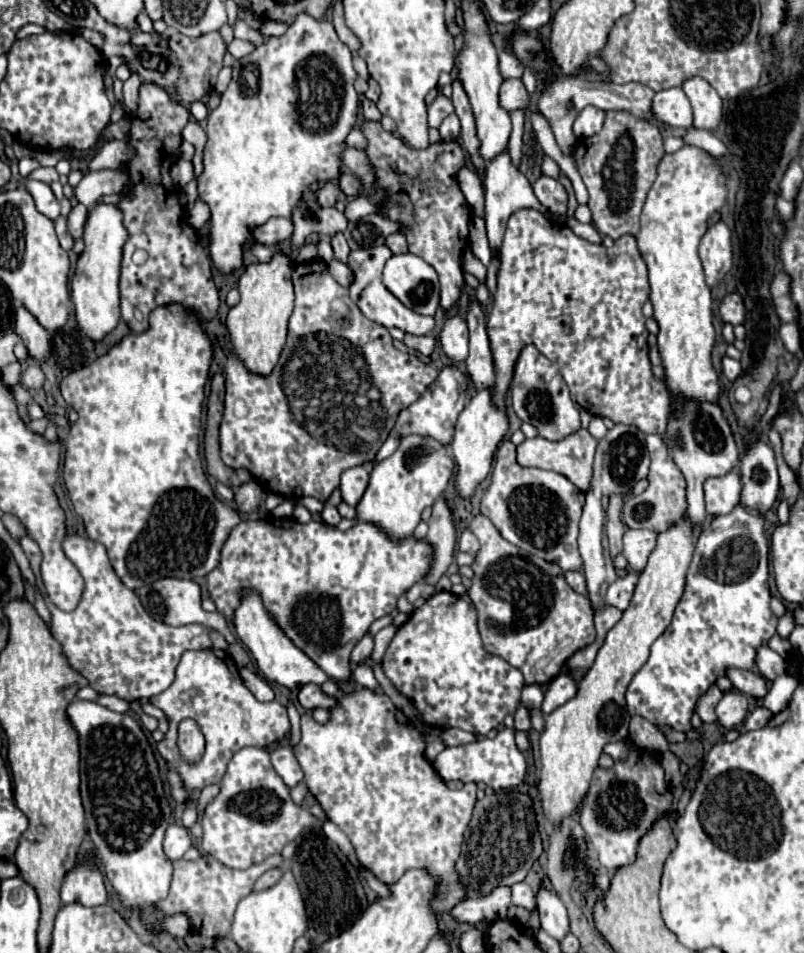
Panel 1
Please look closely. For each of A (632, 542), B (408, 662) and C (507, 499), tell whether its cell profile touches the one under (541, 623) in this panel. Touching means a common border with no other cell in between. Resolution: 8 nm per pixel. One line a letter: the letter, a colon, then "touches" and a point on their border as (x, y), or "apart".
A: apart
B: touches (490, 652)
C: touches (518, 546)

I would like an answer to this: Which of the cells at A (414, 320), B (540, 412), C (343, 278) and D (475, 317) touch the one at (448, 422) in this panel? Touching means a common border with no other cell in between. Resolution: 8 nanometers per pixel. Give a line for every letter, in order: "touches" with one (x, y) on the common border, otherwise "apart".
A: apart
B: apart
C: apart
D: touches (470, 380)

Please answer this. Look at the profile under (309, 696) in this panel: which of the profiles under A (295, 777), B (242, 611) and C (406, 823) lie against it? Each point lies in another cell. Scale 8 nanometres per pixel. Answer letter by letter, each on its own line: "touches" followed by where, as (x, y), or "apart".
A: apart
B: touches (309, 683)
C: touches (337, 702)

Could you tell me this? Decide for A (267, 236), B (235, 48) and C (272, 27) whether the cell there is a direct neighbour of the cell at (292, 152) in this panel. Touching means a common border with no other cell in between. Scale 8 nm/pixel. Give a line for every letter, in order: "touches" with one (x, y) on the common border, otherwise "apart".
A: touches (267, 220)
B: touches (246, 54)
C: touches (277, 35)

